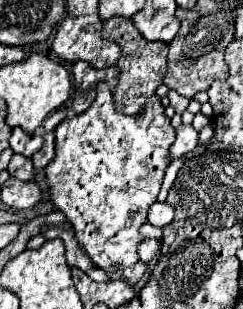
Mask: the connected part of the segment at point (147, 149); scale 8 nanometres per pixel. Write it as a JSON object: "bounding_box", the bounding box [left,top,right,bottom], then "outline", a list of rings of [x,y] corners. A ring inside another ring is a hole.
{"bounding_box":[46,83,176,273],"outline":[[[106,83],[98,89],[98,95],[88,111],[72,119],[64,119],[56,127],[56,157],[46,167],[46,183],[50,189],[50,201],[62,211],[76,231],[80,245],[86,249],[94,265],[106,273],[114,273],[120,267],[130,267],[140,261],[138,245],[144,241],[140,227],[146,223],[148,207],[156,201],[164,171],[170,165],[170,147],[176,139],[176,129],[164,113],[160,97],[148,99],[136,115],[122,115],[114,111],[112,91]]]}

